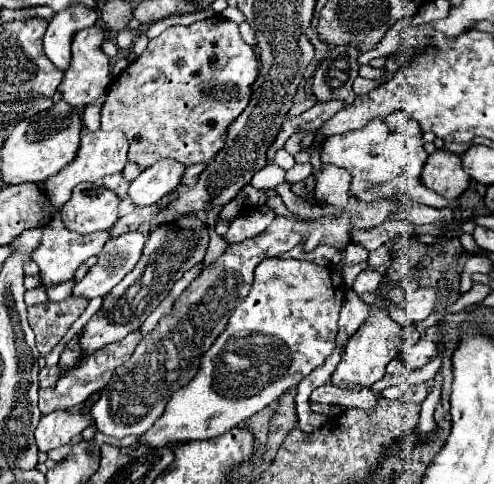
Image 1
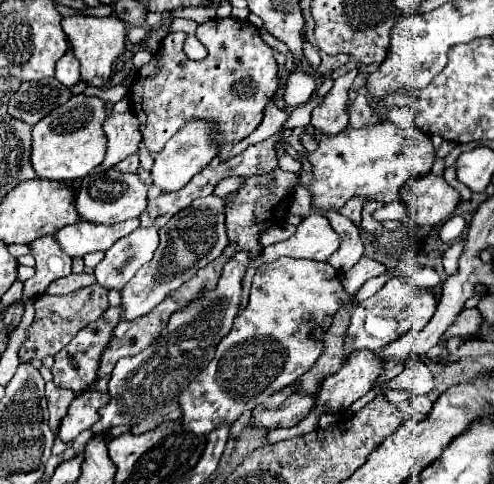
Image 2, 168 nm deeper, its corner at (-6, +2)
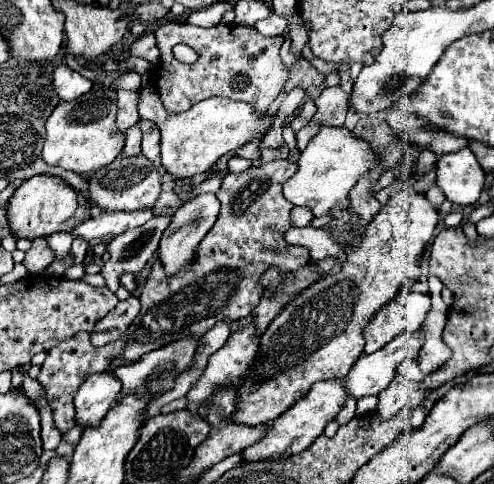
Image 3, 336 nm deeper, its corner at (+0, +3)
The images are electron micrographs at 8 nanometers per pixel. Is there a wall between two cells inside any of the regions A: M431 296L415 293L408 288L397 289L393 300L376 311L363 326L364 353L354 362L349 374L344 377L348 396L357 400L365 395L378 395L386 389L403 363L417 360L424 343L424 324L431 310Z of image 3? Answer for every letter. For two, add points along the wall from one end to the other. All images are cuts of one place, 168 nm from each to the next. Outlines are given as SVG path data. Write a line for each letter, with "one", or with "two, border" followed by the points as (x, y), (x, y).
A: two, border (422, 327), (415, 331), (401, 332), (376, 351), (364, 352)

